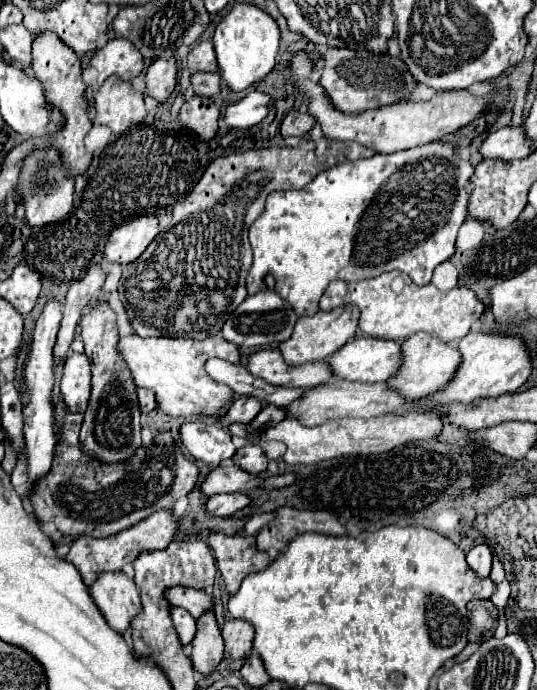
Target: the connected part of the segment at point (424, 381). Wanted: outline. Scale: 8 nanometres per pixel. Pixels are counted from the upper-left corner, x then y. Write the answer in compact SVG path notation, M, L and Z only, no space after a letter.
M417 332L409 340L405 340L403 354L405 354L403 368L395 378L387 382L387 386L395 388L407 398L423 398L423 396L441 392L451 382L451 376L455 374L455 368L459 368L459 360L461 360L457 346L437 340L435 336L427 336L425 332Z

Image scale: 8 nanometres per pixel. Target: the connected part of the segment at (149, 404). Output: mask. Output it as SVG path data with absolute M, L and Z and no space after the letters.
M139 388L137 394L139 394L141 412L151 412L151 410L157 406L157 402L155 402L155 394L151 394L147 388Z

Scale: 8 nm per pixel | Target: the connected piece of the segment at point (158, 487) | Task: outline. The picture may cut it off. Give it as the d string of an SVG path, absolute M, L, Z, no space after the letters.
M55 392L51 396L51 404L61 434L55 448L51 472L43 476L43 480L39 480L39 492L35 484L35 488L31 490L31 502L35 498L35 512L39 520L53 522L61 534L87 534L93 538L117 534L157 510L171 510L181 494L187 496L197 484L199 468L181 452L169 432L155 434L153 444L139 446L129 460L105 464L81 452L79 428L83 422L83 414L67 412L65 402Z

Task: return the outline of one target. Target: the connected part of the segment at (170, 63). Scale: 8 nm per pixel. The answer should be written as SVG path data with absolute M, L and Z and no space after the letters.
M165 58L153 60L147 68L145 84L147 84L149 96L153 96L157 102L165 102L177 84L175 60L165 60Z

